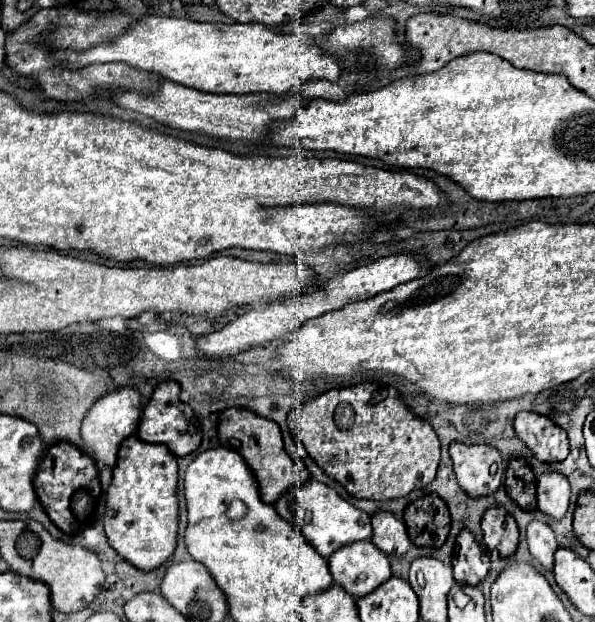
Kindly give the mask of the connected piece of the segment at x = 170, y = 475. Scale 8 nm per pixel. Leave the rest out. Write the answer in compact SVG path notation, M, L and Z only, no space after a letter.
M129 436L121 444L117 454L117 464L113 468L113 482L107 492L107 514L105 514L105 534L111 548L137 570L151 572L165 564L177 546L177 458L163 444L147 444Z

